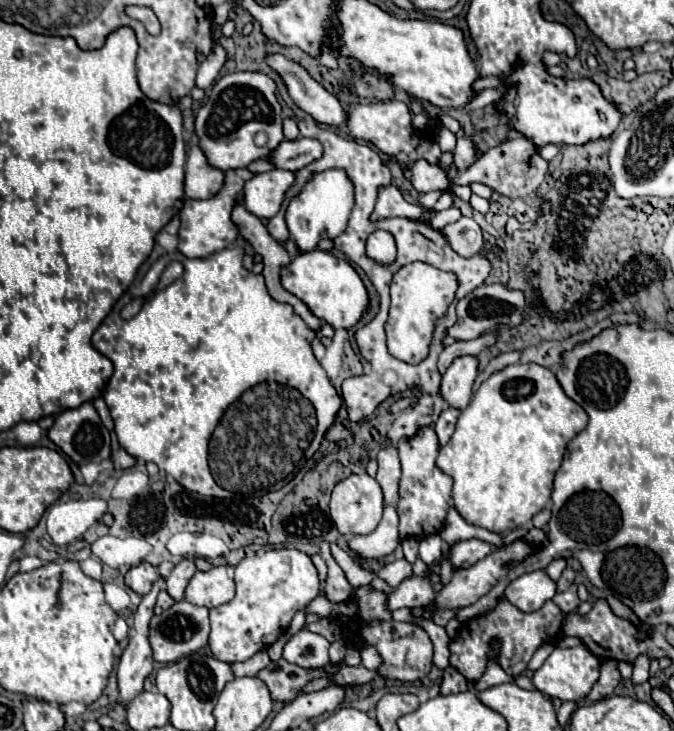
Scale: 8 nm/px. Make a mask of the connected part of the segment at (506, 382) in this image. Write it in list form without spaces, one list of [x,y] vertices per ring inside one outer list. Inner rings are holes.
[[[514,364],[492,374],[462,410],[452,438],[440,448],[436,458],[436,466],[454,480],[452,500],[458,514],[466,522],[496,534],[528,524],[550,500],[552,482],[562,464],[566,446],[586,424],[588,416],[584,408],[562,392],[556,376],[548,368],[538,364]]]

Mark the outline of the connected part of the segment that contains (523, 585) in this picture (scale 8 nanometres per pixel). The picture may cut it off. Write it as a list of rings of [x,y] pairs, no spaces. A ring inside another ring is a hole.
[[[544,570],[522,574],[516,580],[512,580],[504,590],[504,598],[522,612],[534,612],[542,608],[542,604],[554,594],[556,584],[546,576]]]

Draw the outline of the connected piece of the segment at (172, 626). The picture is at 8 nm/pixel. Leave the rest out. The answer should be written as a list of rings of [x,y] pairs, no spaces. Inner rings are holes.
[[[186,600],[174,602],[174,606],[170,606],[160,616],[154,616],[150,622],[150,644],[154,650],[154,660],[168,664],[168,662],[180,660],[182,656],[194,654],[196,650],[200,650],[208,644],[208,634],[210,634],[208,608],[190,604]]]

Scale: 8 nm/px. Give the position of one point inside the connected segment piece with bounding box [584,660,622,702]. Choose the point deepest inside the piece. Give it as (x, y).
(609, 678)

